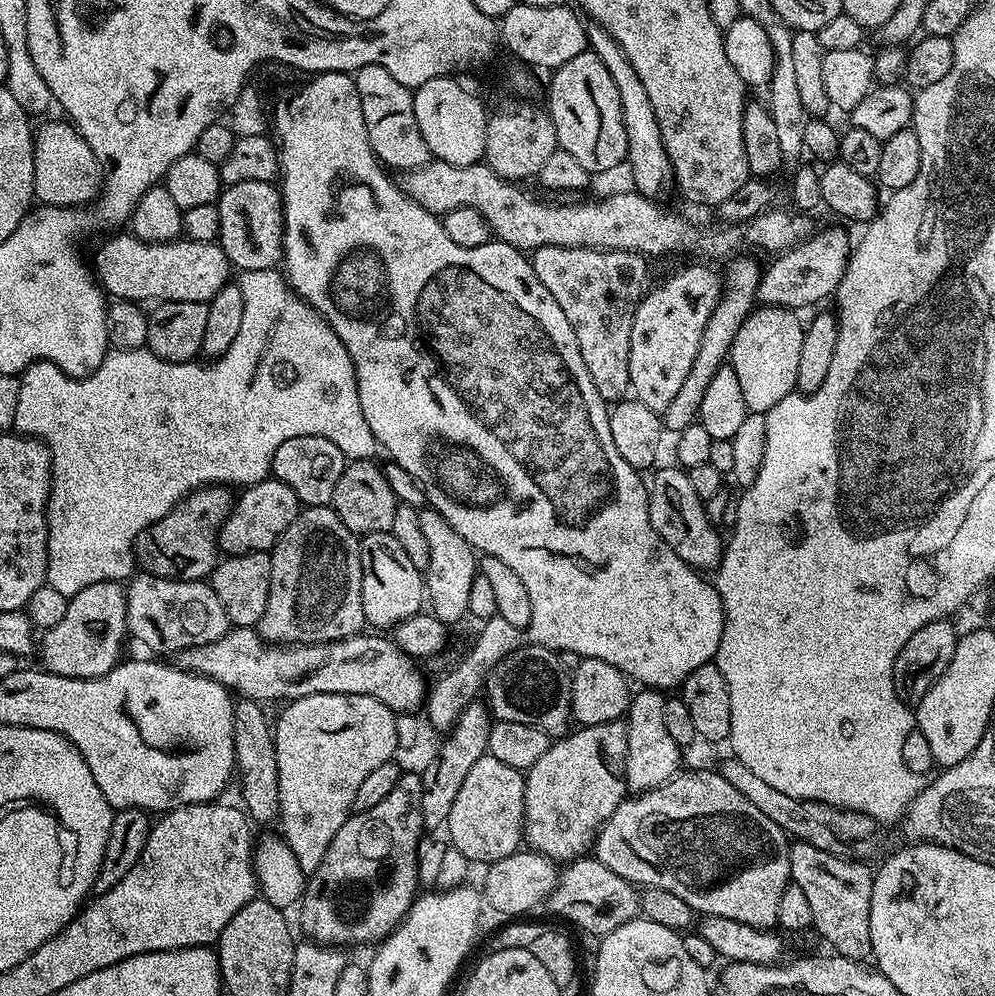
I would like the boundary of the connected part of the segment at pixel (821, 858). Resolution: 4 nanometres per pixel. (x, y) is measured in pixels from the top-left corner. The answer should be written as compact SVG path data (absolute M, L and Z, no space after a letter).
M797 840L790 847L791 883L797 884L802 894L806 894L810 902L812 928L822 939L832 943L831 951L862 962L872 952L870 898L873 896L874 874L871 867L848 859Z

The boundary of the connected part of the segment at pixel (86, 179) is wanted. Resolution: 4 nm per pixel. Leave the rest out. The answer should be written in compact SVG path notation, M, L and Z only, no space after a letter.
M45 119L45 124L41 128L39 125L34 132L34 197L41 205L49 204L59 208L87 206L102 191L102 169L98 158L94 158L94 150L90 150L75 127L67 119L59 119Z

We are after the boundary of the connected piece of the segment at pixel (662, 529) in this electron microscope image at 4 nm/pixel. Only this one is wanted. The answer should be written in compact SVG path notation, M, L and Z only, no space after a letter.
M670 464L653 476L648 489L651 525L662 540L694 569L707 572L708 569L711 571L719 567L724 540L720 538L713 521L705 514L704 502L695 493L687 471Z

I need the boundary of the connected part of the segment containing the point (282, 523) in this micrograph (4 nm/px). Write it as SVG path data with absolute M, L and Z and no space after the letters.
M269 478L257 484L245 487L244 492L233 503L232 513L226 518L224 529L220 531L220 543L218 545L221 553L230 556L241 556L247 552L268 552L280 540L280 535L294 522L294 518L302 511L300 499L286 486L286 482L275 478Z

